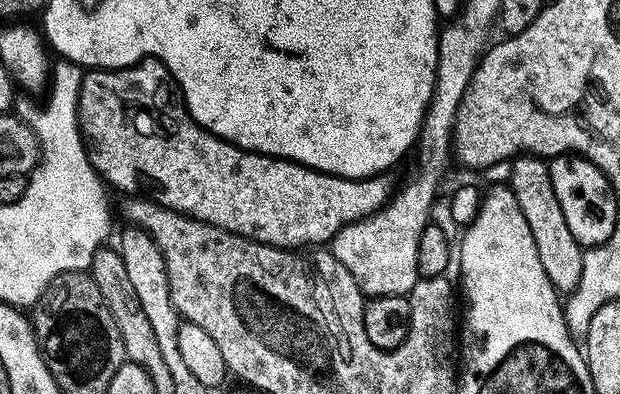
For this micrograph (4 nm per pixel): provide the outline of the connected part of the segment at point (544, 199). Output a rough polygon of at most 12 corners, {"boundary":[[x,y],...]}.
{"boundary":[[512,159],[507,185],[543,272],[572,292],[583,247],[571,236],[548,161]]}

